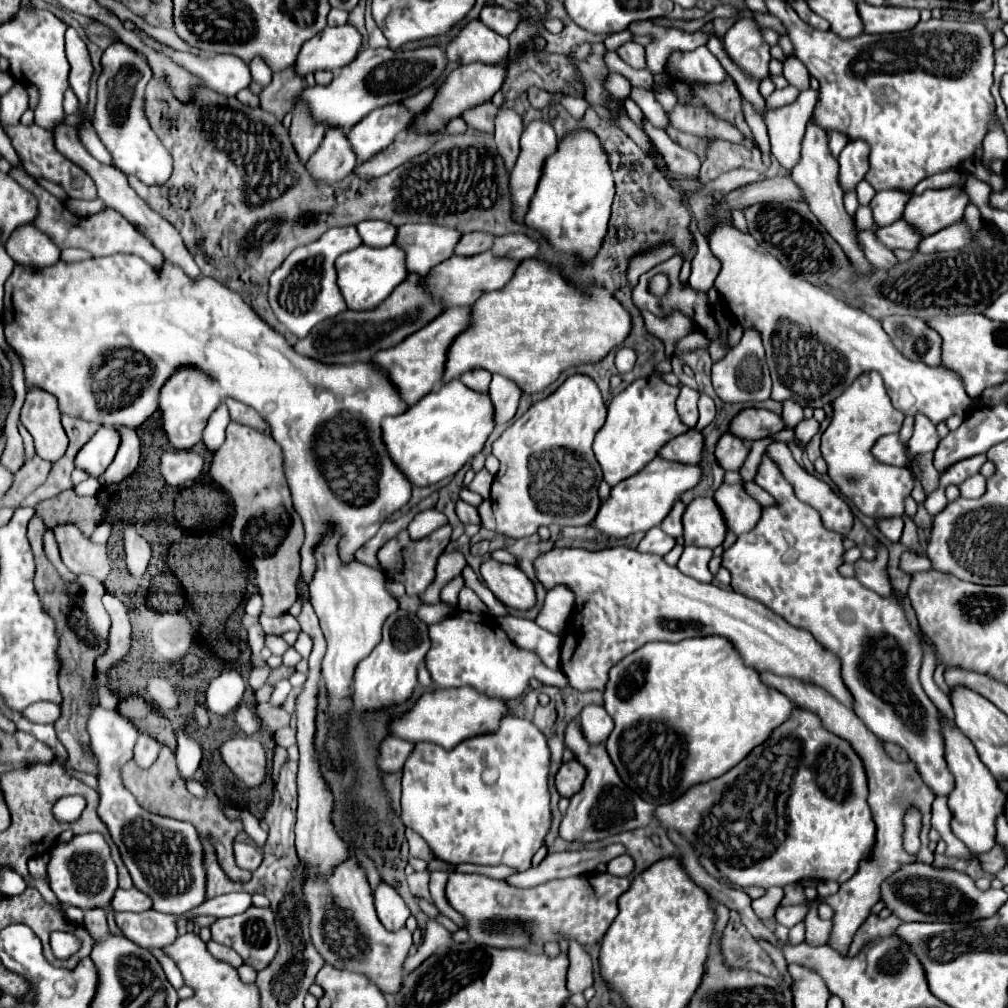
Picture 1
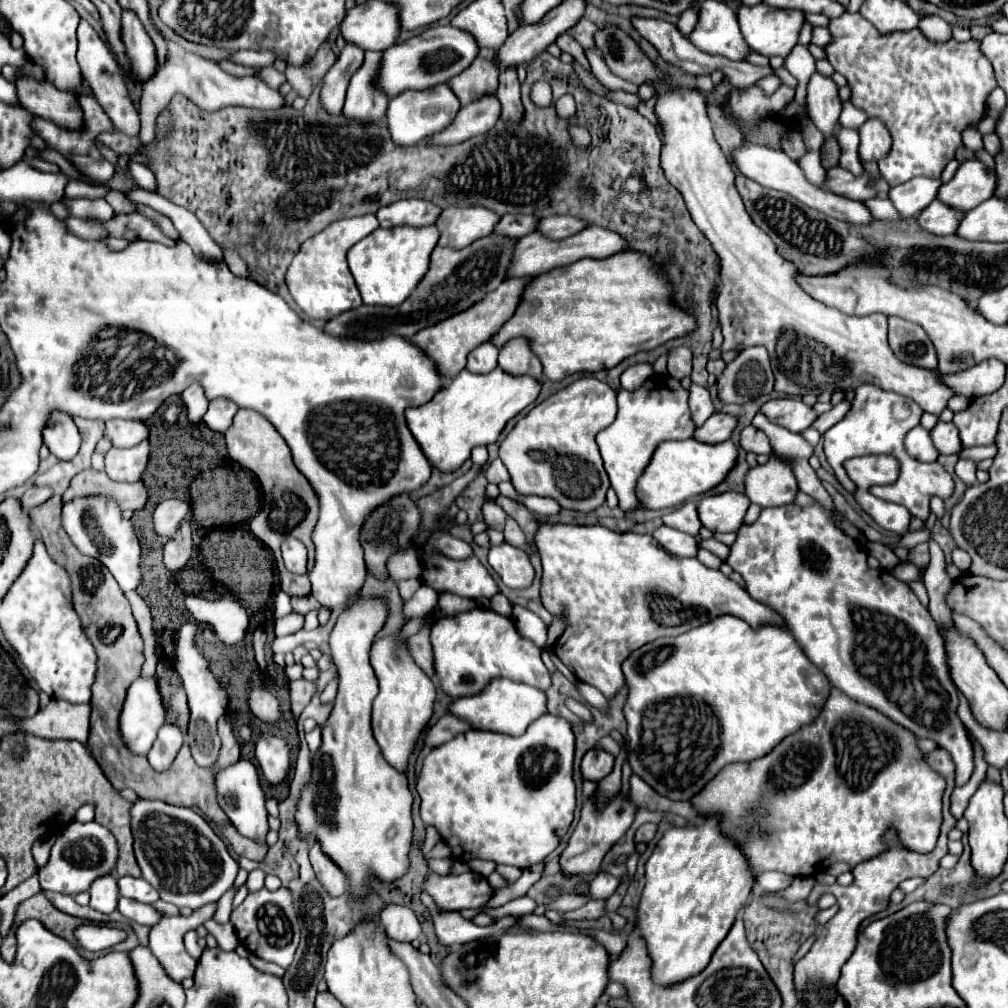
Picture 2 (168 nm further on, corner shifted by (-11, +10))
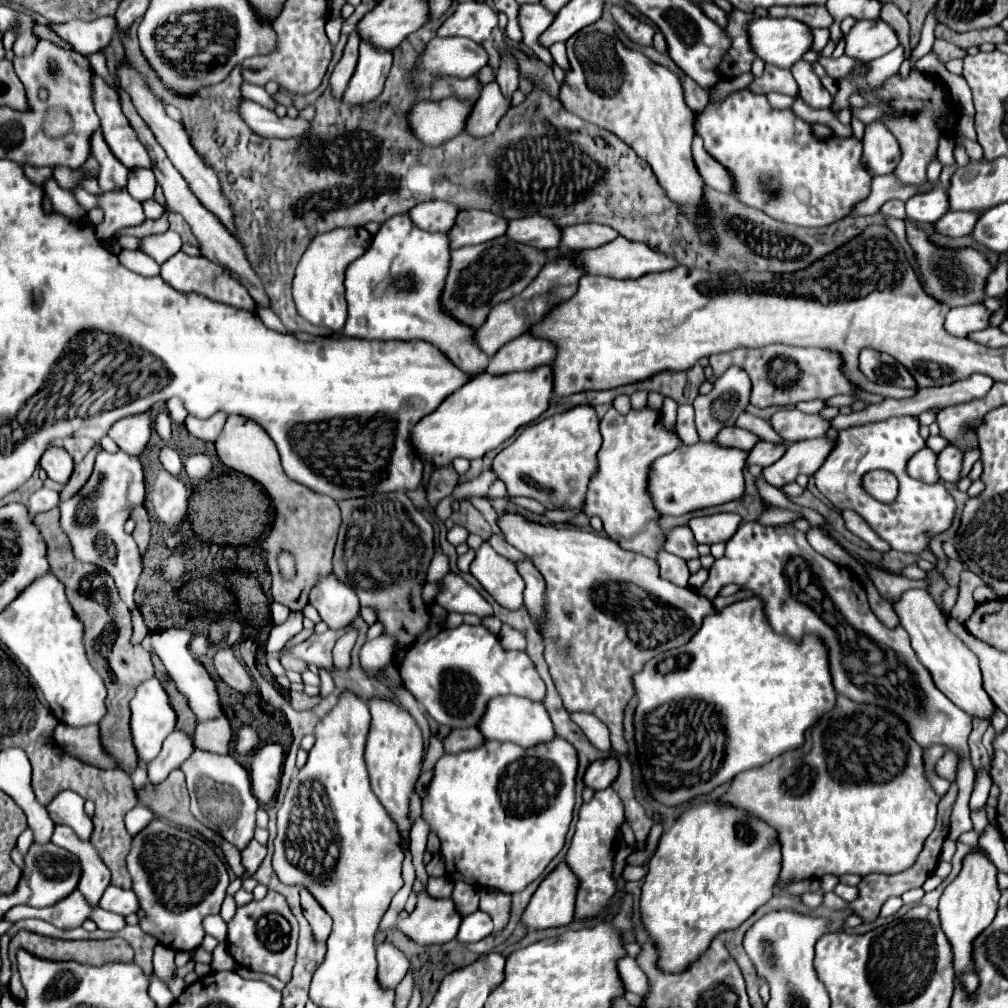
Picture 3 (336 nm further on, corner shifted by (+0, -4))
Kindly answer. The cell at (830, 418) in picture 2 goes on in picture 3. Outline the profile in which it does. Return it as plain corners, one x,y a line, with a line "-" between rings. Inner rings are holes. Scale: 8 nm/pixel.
973,374
965,380
959,380
959,382
953,382
953,384
947,384
947,386
933,386
933,388
917,388
915,396
911,398
901,398
901,400
895,400
895,398
885,398
883,402
879,404
865,404
863,410
859,412
851,412
851,414
839,414
831,420
831,428
835,430
845,430
845,428
851,428
851,426
859,426
859,424
869,424
869,422
879,422
879,420
887,420
887,418
893,418
893,416
919,416
921,412
925,410
941,410
941,408
947,408
947,406
957,406
957,404
965,404
969,400
977,400
977,398
985,398
987,392
991,390
993,386
993,380
985,374

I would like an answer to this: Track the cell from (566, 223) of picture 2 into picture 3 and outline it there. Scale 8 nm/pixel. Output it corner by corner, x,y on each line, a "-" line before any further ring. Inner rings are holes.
573,224
561,228
561,240
559,246
567,250
583,250
583,248
597,248
599,244
605,244
607,240
613,240
619,236
613,228
607,228
603,224

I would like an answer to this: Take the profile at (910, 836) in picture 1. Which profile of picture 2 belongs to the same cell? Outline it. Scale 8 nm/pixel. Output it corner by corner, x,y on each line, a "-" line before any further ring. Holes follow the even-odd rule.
832,688
814,724
802,726
796,734
784,738
764,758
728,764
692,804
700,814
722,812
724,834
742,846
756,872
778,870
790,876
814,876
820,868
826,870
836,862
856,866
880,856
886,850
884,834
888,830
896,832
900,846
906,850
934,850
938,824
942,824
944,790
946,780
924,762
924,754
918,750
918,738
910,730

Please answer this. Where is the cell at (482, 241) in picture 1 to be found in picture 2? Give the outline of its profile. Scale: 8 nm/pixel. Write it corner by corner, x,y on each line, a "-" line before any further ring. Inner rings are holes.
506,214
502,220
496,224
498,234
510,236
510,238
522,238
530,232
536,232
540,218
534,218
534,214

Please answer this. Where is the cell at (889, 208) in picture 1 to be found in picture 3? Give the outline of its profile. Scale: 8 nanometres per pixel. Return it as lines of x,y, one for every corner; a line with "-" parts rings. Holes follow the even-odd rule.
937,186
933,190
929,190
929,192
921,192
921,194
911,196
905,202
905,210
907,210
909,220
933,224
935,220
939,220
939,216
943,216
947,212
945,188

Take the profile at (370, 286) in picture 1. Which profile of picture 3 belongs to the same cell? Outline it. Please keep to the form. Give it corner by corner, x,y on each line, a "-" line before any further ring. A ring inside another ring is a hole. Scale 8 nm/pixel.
399,214
387,220
373,236
363,256
353,260
345,270
345,288
349,320
337,336
371,338
371,340
427,340
443,350
451,362
467,376
475,378
487,368
487,354
473,344
473,328
453,324
439,312
439,288
447,276
447,236
415,228
409,216

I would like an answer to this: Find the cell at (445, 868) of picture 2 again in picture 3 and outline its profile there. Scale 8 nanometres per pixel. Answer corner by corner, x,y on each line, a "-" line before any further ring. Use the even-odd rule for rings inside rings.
439,876
439,878
429,878
427,882
427,892
435,898
447,898
453,892
453,882
447,876

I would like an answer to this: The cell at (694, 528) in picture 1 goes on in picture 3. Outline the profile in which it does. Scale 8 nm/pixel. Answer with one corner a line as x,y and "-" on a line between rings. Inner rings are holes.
713,514
713,516
701,516
691,518
689,528
695,534
695,540
699,544
715,544
715,542
727,542
735,530
739,528
741,516
737,514

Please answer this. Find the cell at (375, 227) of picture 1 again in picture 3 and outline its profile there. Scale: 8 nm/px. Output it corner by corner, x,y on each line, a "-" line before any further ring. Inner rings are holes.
433,200
433,202
417,204
415,208
411,208
407,212
407,216
421,230
447,232
447,228
451,228
451,224
455,222
457,212
459,210
453,204
447,204
447,202
441,202
441,200

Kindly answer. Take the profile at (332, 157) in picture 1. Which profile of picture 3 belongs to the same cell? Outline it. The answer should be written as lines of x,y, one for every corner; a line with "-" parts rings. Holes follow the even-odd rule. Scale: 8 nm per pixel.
361,42
359,62
343,94
343,102
347,106
363,106
375,100
383,92
383,84
391,68
391,62
393,62
391,52

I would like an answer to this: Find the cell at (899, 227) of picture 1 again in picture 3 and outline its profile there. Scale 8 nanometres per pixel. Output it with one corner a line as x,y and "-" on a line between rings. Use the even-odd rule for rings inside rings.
947,212
943,218
939,218
933,224
933,228
937,234
949,236
949,238
961,238
973,230
975,220
979,216
981,214
977,214
977,212

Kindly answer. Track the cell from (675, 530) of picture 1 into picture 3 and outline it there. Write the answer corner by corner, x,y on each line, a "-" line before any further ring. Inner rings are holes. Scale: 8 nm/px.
675,526
671,532
667,532
665,542
663,542
663,550
671,552
675,556
683,556
685,560
699,558
697,542
695,542
689,526

